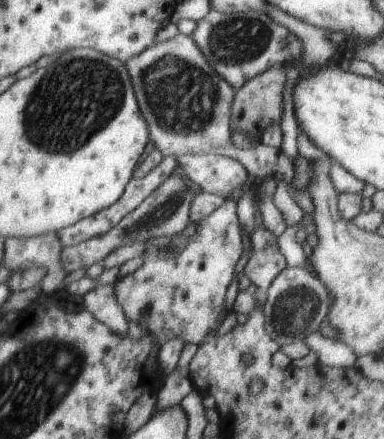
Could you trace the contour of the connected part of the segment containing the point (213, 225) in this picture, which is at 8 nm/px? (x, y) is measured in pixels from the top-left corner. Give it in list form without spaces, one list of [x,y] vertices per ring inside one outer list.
[[[226,199],[221,207],[196,225],[198,230],[180,245],[178,257],[160,253],[154,258],[146,258],[140,269],[132,275],[119,277],[115,282],[116,300],[127,320],[137,322],[145,333],[152,334],[158,347],[173,338],[180,338],[184,343],[189,342],[198,347],[202,345],[214,329],[219,313],[224,309],[226,292],[234,279],[236,265],[242,257],[243,244],[236,201]]]

